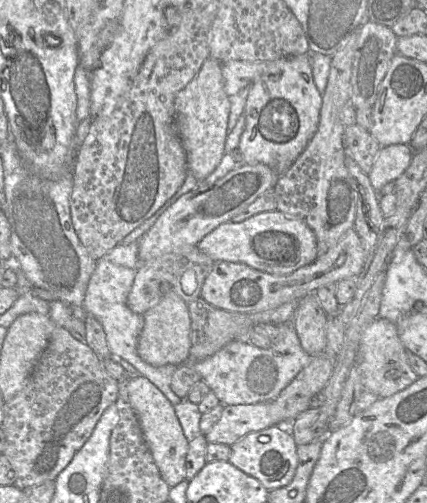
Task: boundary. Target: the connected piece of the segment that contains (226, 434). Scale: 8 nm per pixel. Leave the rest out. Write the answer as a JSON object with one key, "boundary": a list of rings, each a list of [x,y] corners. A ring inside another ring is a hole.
{"boundary":[[[259,402],[255,404],[241,405],[225,405],[219,421],[216,424],[214,424],[214,426],[207,433],[204,433],[203,435],[205,435],[205,438],[208,443],[221,443],[232,446],[241,438],[243,438],[251,432],[259,431],[273,425],[278,425],[278,423],[273,423],[273,419],[271,418],[269,413],[269,407],[270,402]]]}

